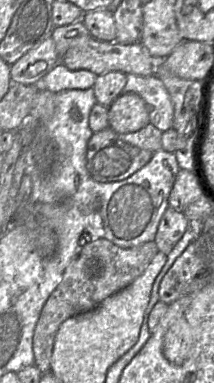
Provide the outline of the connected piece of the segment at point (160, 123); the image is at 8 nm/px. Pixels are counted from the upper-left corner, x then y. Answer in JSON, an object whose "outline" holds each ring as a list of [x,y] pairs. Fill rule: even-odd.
{"outline":[[[126,75],[127,82],[123,93],[134,92],[143,98],[150,123],[156,128],[162,132],[173,128],[173,102],[162,80],[156,75]]]}

